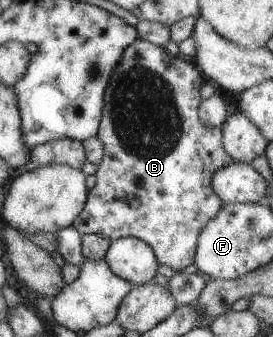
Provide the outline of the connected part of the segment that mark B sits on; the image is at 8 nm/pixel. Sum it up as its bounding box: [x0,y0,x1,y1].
[73,38,234,272]

